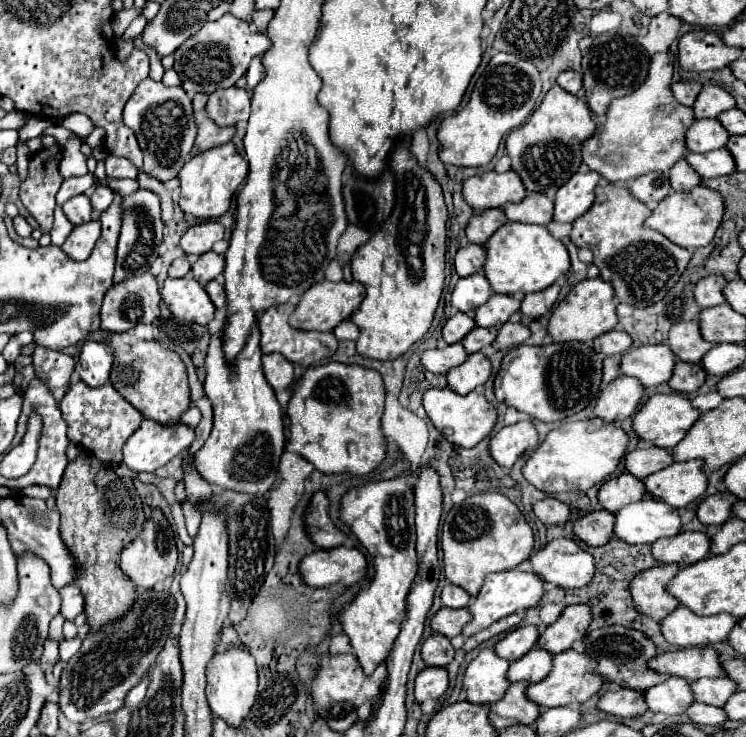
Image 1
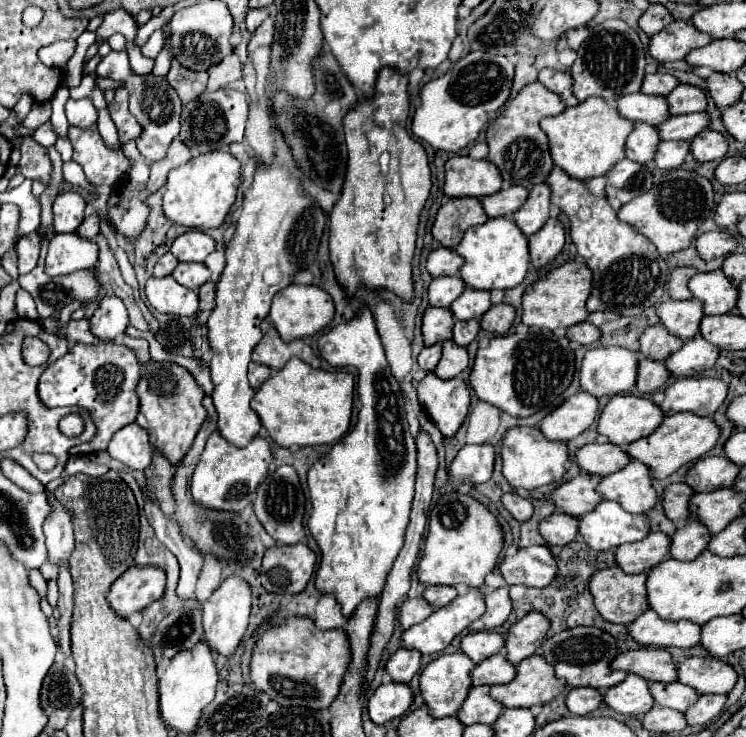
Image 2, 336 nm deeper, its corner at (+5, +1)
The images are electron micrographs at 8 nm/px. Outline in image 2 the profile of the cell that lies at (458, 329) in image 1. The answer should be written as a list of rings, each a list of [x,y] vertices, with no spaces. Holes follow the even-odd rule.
[[[426,307],[424,317],[422,317],[424,345],[434,345],[434,343],[442,343],[442,341],[450,339],[452,327],[454,327],[454,317],[452,317],[450,309]]]

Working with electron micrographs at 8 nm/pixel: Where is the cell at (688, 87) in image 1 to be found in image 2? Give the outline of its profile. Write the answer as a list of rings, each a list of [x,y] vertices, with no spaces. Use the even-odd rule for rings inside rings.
[[[652,73],[652,75],[646,75],[644,77],[644,83],[642,83],[642,93],[650,93],[650,95],[662,95],[666,97],[680,81],[670,75],[670,73]]]

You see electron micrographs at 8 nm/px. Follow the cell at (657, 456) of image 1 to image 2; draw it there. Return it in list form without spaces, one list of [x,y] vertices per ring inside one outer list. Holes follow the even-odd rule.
[[[588,443],[582,445],[576,451],[576,463],[580,467],[580,471],[590,473],[590,475],[608,475],[608,473],[616,473],[622,469],[622,465],[626,465],[630,461],[628,453],[612,443]]]

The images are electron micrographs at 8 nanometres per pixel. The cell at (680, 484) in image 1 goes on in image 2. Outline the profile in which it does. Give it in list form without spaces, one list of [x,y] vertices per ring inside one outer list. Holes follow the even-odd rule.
[[[630,461],[618,473],[602,477],[598,483],[598,493],[604,499],[618,501],[628,513],[648,513],[658,501],[652,487],[650,469],[640,461]]]

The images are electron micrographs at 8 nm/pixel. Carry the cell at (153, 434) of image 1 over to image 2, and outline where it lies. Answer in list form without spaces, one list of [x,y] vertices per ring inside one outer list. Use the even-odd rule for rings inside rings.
[[[130,423],[118,429],[108,445],[108,455],[120,463],[124,463],[132,471],[144,471],[152,463],[154,447],[148,441],[146,429],[138,423]]]

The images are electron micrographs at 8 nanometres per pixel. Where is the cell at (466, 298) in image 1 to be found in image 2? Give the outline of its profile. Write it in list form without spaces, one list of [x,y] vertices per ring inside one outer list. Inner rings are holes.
[[[436,277],[428,285],[428,301],[432,307],[450,307],[454,299],[462,295],[466,285],[462,283],[460,277]]]

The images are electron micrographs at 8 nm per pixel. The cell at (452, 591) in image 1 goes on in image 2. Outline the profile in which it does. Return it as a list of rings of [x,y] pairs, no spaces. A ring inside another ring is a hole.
[[[438,585],[438,587],[426,587],[424,589],[424,595],[422,595],[432,607],[444,607],[448,605],[454,597],[456,597],[456,589],[454,587],[444,587],[444,585]]]

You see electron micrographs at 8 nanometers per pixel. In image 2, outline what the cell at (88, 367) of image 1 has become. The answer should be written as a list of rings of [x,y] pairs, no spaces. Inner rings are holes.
[[[114,295],[102,297],[90,323],[92,323],[92,333],[100,339],[114,341],[120,335],[124,335],[124,329],[128,327],[128,313],[122,299]]]

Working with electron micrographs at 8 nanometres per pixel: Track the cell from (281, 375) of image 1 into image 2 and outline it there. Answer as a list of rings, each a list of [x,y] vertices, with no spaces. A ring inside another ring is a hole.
[[[250,363],[248,367],[248,381],[252,389],[258,389],[268,377],[270,377],[270,369],[266,365],[258,365],[258,363]]]

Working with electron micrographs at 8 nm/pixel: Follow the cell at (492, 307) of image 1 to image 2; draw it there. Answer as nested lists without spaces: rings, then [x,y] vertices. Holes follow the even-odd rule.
[[[466,287],[464,293],[450,305],[454,319],[458,319],[458,321],[480,319],[490,307],[492,307],[490,293],[488,291],[476,291],[470,287]]]

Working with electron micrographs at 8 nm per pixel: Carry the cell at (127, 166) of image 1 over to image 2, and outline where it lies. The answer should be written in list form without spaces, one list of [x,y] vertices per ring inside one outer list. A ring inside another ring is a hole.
[[[68,99],[66,105],[66,117],[68,117],[68,123],[70,125],[80,125],[80,127],[90,127],[92,123],[96,123],[96,109],[92,105],[90,99]]]

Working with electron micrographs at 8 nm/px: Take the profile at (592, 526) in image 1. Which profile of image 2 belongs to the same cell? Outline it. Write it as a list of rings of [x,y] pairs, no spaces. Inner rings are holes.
[[[552,513],[540,521],[538,531],[548,545],[568,545],[578,535],[578,519],[564,513]]]

